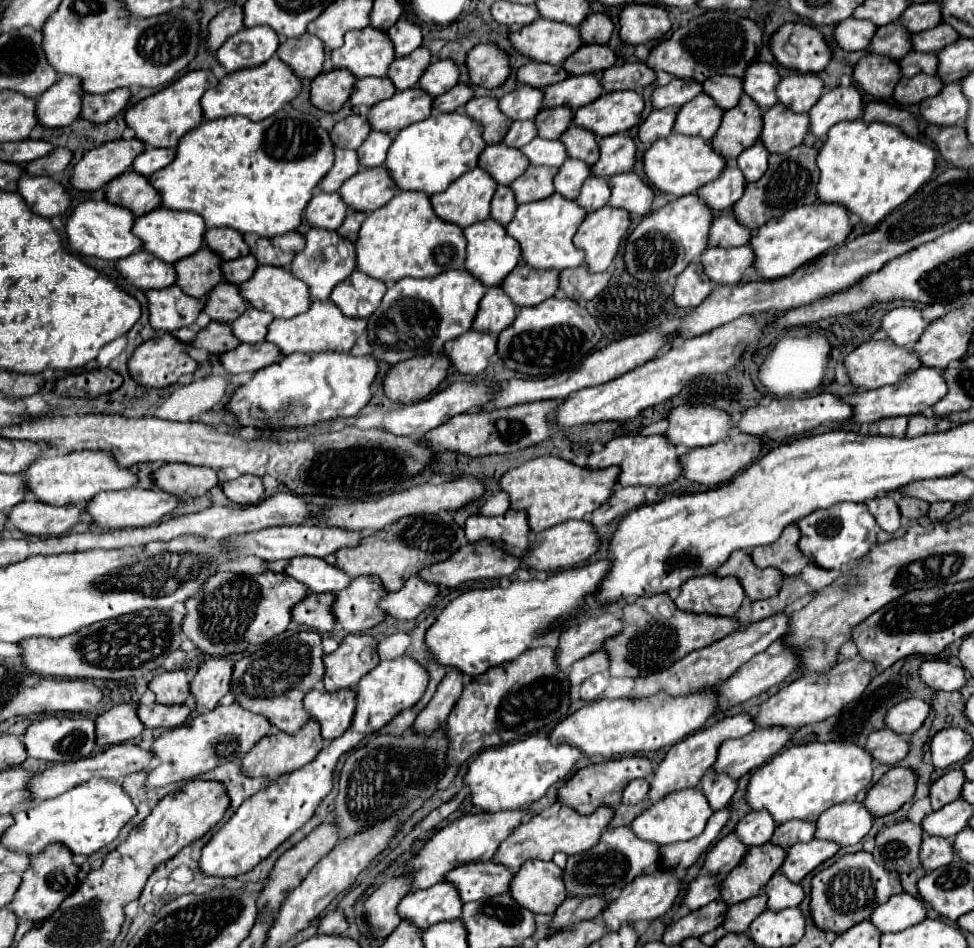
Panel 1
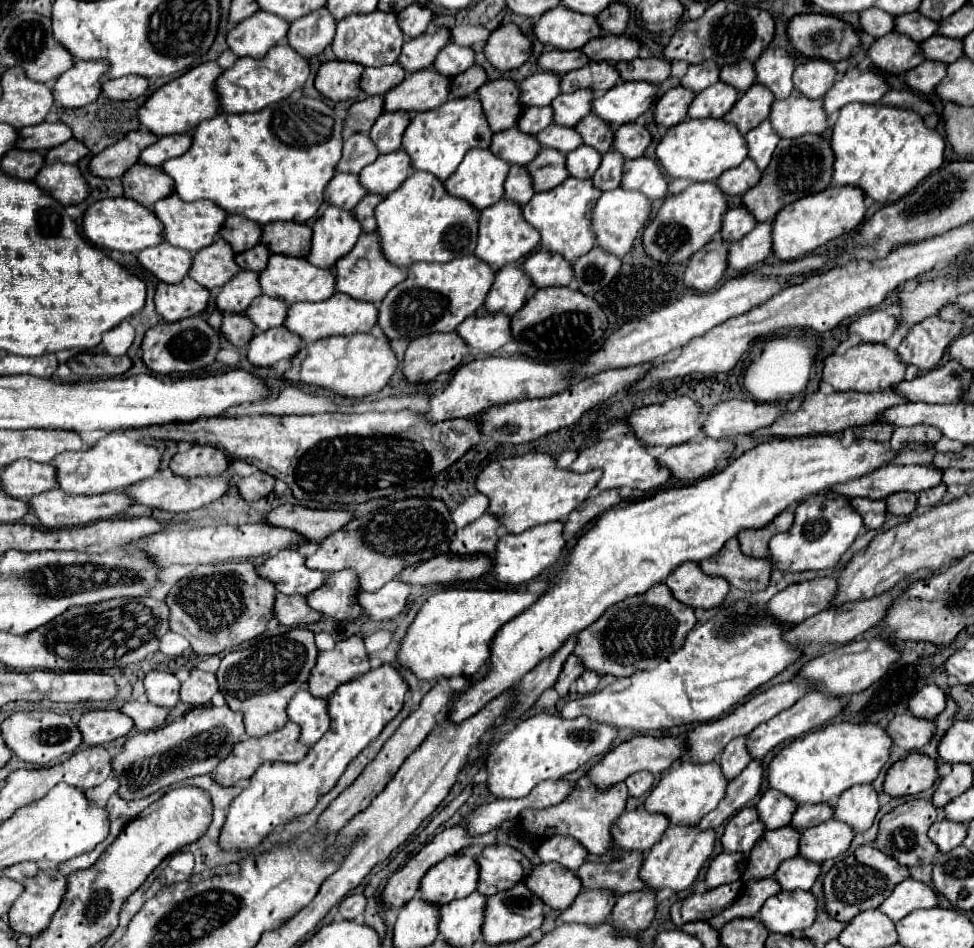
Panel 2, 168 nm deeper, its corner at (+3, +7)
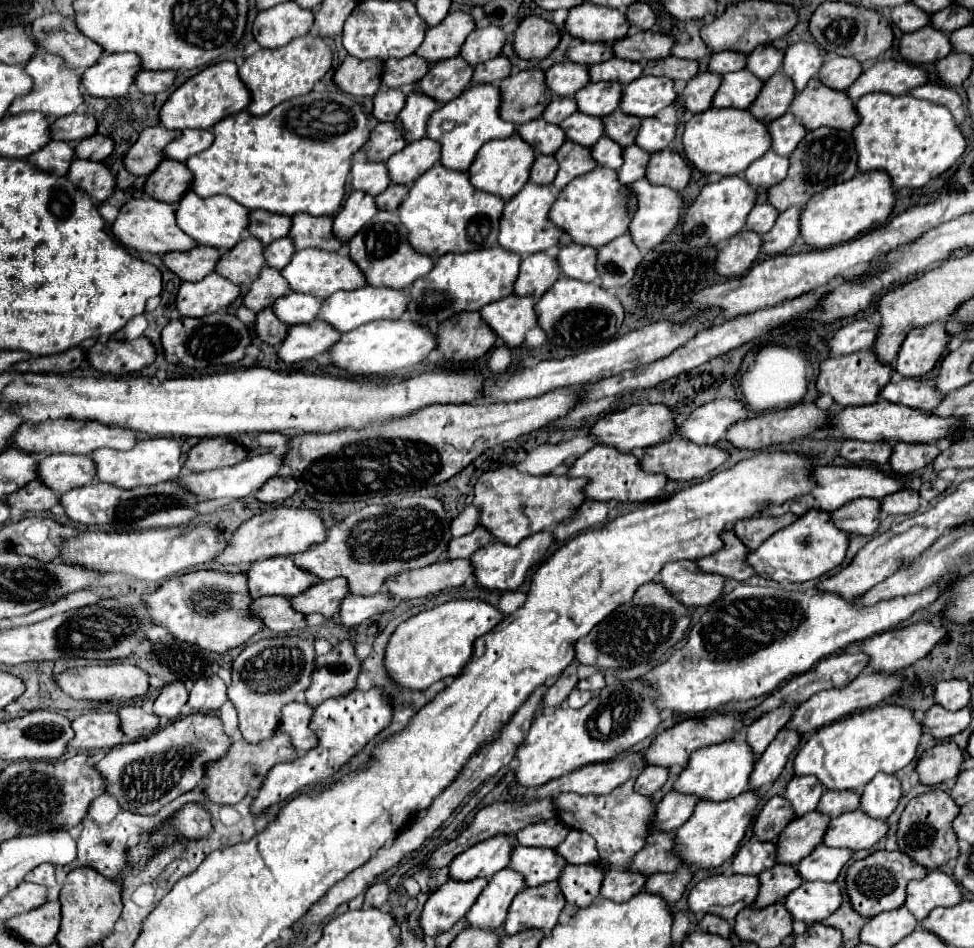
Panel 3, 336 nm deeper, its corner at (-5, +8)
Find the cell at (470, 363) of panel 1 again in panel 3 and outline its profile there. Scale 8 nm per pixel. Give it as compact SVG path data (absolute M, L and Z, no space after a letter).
M507 296L501 302L493 302L479 310L483 322L501 338L509 348L517 348L523 342L527 330L537 326L537 316L533 314L531 298Z

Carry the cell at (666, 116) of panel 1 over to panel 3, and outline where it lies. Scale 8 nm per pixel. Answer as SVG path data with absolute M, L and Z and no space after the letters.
M709 72L697 74L693 80L689 80L683 90L685 110L689 110L691 114L699 114L699 112L709 110L719 84L721 84L721 76L709 74Z

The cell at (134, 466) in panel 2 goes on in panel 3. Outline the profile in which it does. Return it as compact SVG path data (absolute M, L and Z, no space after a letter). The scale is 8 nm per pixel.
M143 438L131 450L119 452L109 448L99 448L89 454L97 468L97 482L111 484L121 490L131 490L137 486L153 486L159 482L167 482L179 476L181 470L181 446L175 438Z

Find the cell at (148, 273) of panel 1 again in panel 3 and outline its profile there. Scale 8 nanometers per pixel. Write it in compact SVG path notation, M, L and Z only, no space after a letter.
M197 244L191 250L167 252L163 256L163 262L181 280L201 280L209 272L213 272L219 258L221 258L221 254L217 248Z

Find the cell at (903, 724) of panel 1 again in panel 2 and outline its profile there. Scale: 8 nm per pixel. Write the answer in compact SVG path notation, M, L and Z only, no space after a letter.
M925 685L921 691L917 691L909 701L909 711L923 719L935 719L947 703L947 695L937 685Z

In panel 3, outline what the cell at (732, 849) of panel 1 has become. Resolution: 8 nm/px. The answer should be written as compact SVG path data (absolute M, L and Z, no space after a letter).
M773 796L753 820L753 838L761 842L771 842L791 820L793 812L789 810L789 802L785 802L785 798L781 796Z

